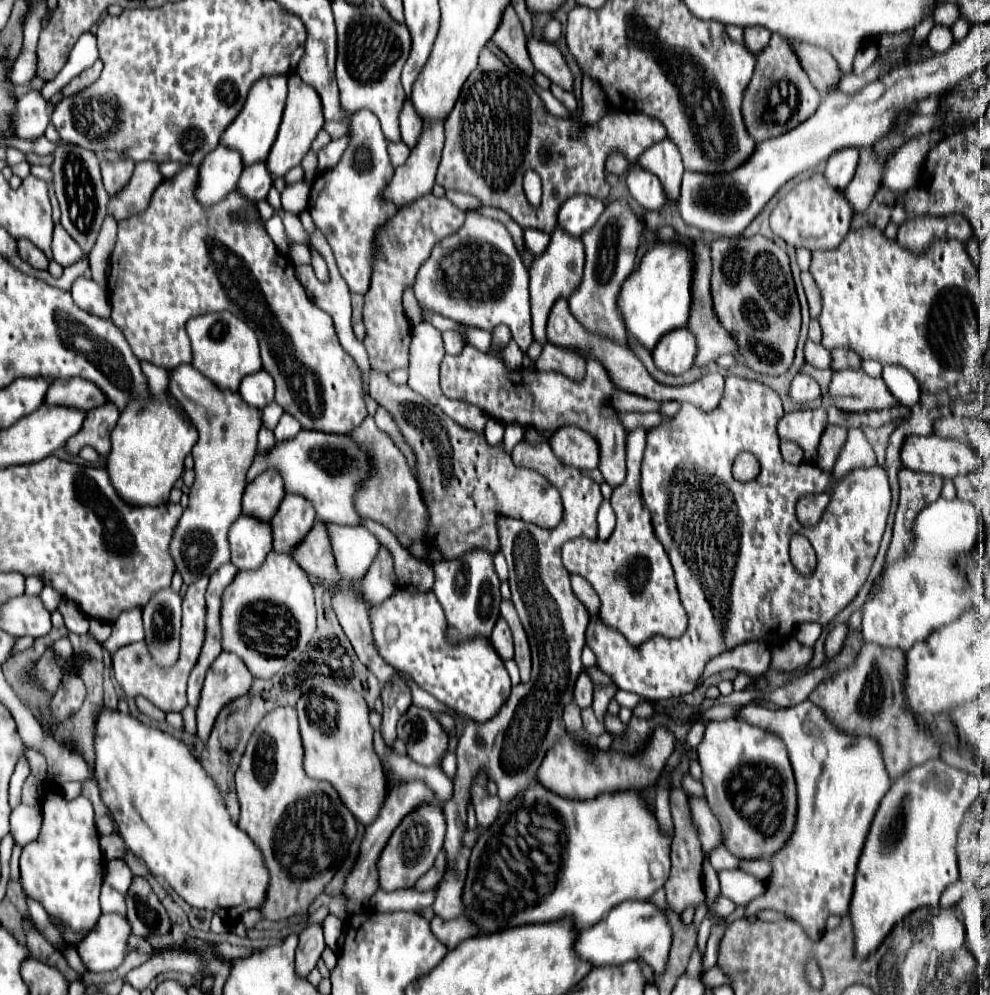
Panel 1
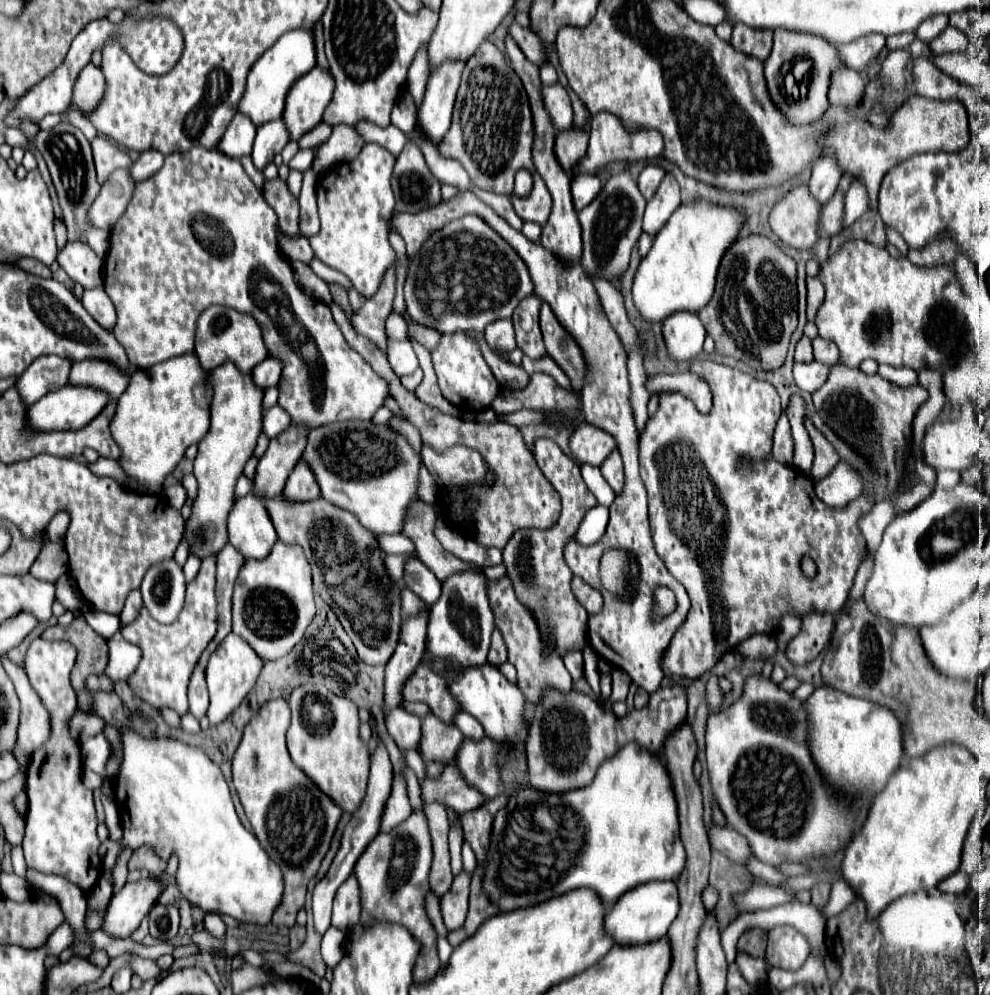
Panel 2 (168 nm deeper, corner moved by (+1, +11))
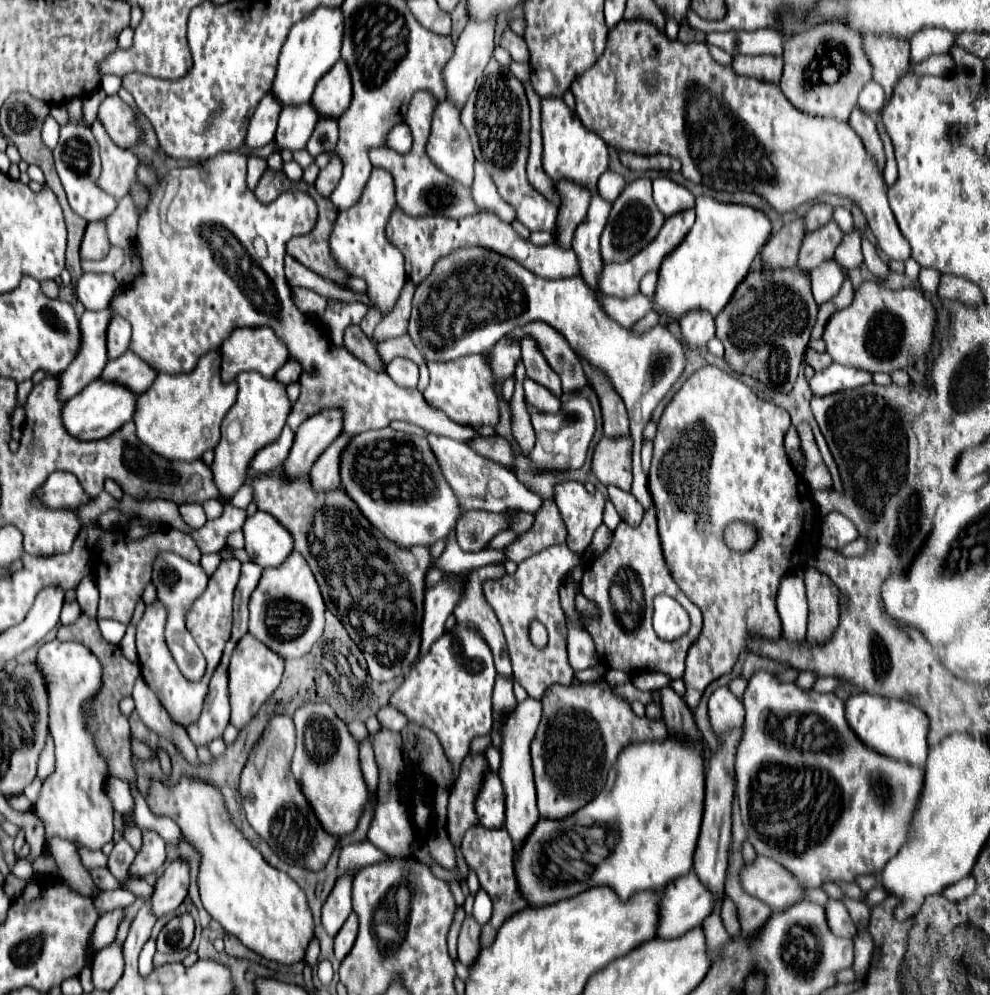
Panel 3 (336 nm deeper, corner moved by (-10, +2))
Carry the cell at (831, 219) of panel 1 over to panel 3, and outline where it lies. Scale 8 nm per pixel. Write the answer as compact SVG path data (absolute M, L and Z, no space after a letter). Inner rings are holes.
M798 218L788 226L784 226L766 242L766 246L760 252L762 270L796 268L796 256L802 240L804 240L804 228L802 228L802 218Z

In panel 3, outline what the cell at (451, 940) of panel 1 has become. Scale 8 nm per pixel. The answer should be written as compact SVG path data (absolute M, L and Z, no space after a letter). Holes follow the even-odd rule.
M476 826L476 828L470 828L464 838L462 838L462 844L460 844L460 850L464 854L464 860L466 864L470 866L470 870L476 872L478 876L478 882L480 886L488 892L492 904L494 904L494 914L492 914L492 920L481 928L480 944L482 948L488 948L502 922L510 916L514 916L516 912L520 912L528 900L522 896L522 892L518 890L518 882L516 882L516 876L514 876L514 864L512 864L512 840L508 840L508 832L504 832L504 828L500 830L486 830L484 826Z

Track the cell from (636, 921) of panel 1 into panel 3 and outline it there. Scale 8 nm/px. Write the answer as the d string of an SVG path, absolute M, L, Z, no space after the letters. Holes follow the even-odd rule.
M688 872L688 876L674 880L664 890L658 936L682 936L690 928L702 926L714 906L716 894L712 894L694 872Z

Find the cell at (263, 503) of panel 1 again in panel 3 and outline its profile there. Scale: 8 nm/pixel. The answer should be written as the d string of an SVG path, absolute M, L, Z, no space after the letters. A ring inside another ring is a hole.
M326 408L316 416L310 416L294 436L294 446L284 462L288 476L304 476L310 472L316 458L342 434L342 410Z

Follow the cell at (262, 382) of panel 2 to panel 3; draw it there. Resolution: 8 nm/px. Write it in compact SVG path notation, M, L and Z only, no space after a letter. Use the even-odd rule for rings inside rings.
M290 358L290 360L276 372L276 380L280 380L280 384L288 386L288 384L292 384L292 382L298 382L300 374L302 374L300 362L294 360L294 358Z

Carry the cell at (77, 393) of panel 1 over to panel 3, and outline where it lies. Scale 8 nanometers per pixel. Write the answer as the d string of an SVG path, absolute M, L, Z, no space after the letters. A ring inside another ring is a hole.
M128 350L124 356L110 360L100 378L118 382L118 384L130 388L138 396L150 388L150 384L154 382L156 376L158 376L158 372L152 366L148 366L144 360L140 360L140 356L136 356L132 350Z

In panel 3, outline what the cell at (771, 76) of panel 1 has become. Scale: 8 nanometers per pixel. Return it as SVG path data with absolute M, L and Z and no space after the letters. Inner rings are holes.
M828 20L794 34L784 44L784 74L780 88L802 112L848 120L860 90L872 80L872 66L864 54L862 36L842 20Z

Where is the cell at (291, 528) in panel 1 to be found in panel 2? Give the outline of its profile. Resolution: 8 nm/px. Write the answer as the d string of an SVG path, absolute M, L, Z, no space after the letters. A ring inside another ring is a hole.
M297 463L291 471L283 489L283 497L291 503L309 503L319 497L317 481L313 479L313 473L309 471L309 467L305 467L305 463Z

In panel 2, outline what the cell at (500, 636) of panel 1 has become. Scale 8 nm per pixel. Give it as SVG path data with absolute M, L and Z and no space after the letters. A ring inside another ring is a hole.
M499 629L493 631L493 639L491 639L491 649L489 649L489 663L493 665L501 665L507 661L507 647L505 647L505 641L503 641L503 635Z

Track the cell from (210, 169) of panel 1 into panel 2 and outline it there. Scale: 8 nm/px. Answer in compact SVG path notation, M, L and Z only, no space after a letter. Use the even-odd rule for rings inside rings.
M237 113L229 123L229 127L225 129L225 135L221 137L217 149L225 151L227 157L241 159L249 155L253 147L253 139L255 139L255 125Z

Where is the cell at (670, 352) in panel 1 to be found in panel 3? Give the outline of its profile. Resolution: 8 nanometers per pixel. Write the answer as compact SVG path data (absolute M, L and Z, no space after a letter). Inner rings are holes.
M690 310L680 318L680 328L692 348L704 348L714 336L714 316L708 310Z

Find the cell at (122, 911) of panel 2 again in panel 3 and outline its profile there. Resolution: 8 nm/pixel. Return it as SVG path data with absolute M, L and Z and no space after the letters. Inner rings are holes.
M176 858L166 866L166 872L158 878L152 894L152 912L160 918L168 910L176 910L188 896L190 866L186 860Z

